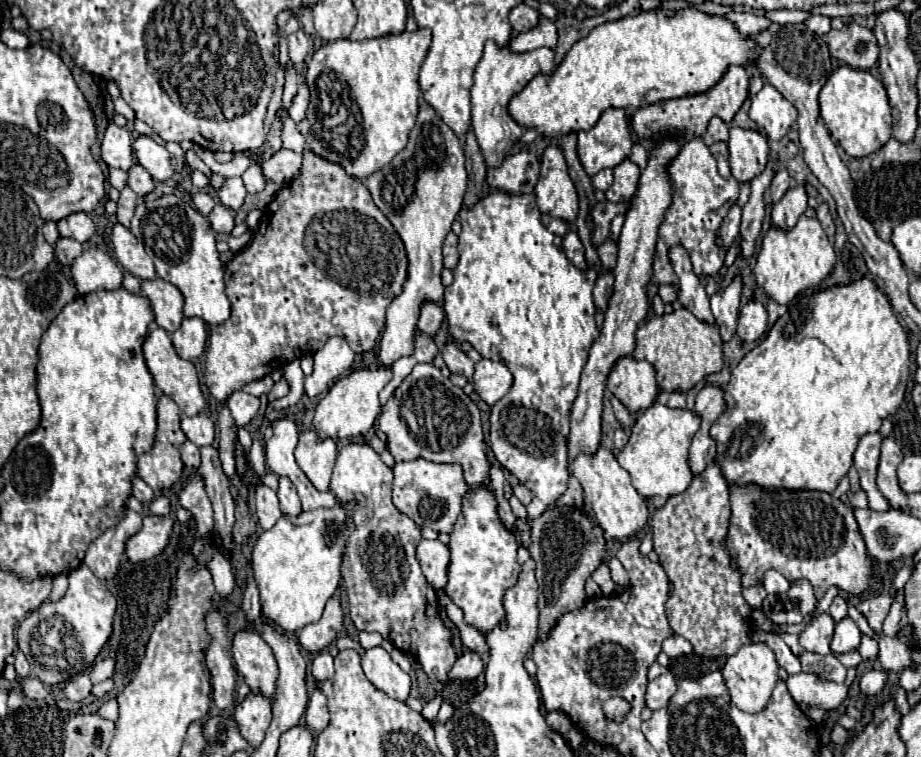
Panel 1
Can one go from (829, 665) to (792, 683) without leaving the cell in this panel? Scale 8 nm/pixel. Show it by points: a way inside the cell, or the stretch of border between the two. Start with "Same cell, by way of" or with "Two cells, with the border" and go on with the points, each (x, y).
Two cells, with the border (802, 671), (806, 673), (813, 673), (814, 675), (820, 676), (822, 679), (830, 680), (836, 683), (843, 683), (844, 681), (847, 681)

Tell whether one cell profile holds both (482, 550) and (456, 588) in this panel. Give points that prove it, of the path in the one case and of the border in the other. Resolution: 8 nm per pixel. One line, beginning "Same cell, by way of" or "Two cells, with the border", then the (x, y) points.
Same cell, by way of (454, 575)

